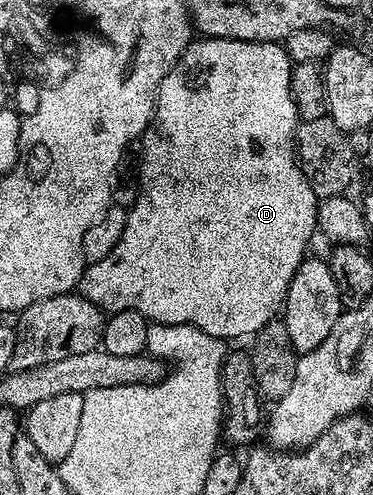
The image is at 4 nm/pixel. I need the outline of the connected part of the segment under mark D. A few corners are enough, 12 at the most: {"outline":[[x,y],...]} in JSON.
{"outline":[[279,42],[159,84],[125,234],[78,295],[234,342],[319,204]]}

